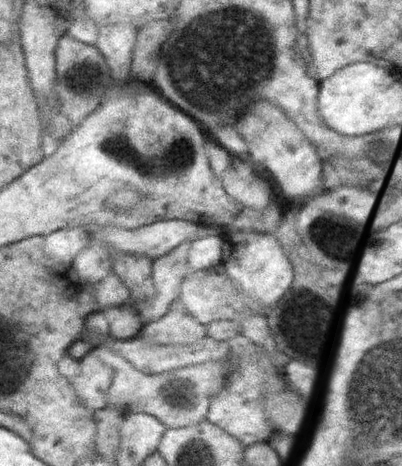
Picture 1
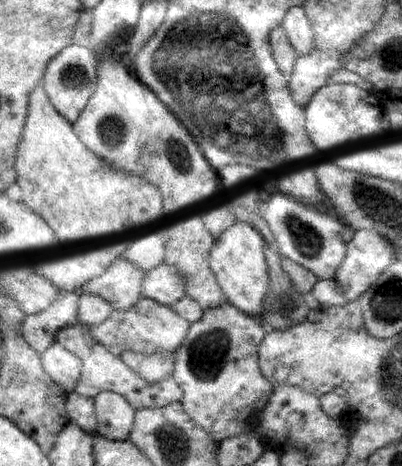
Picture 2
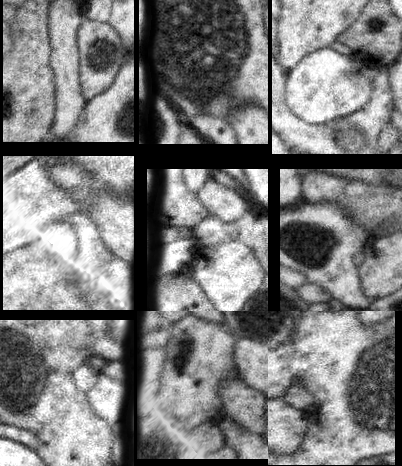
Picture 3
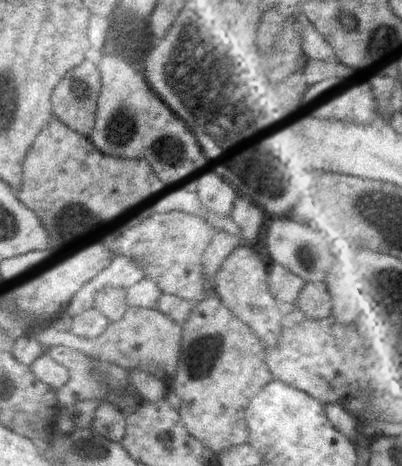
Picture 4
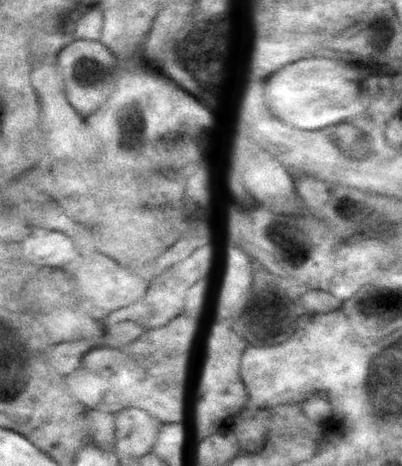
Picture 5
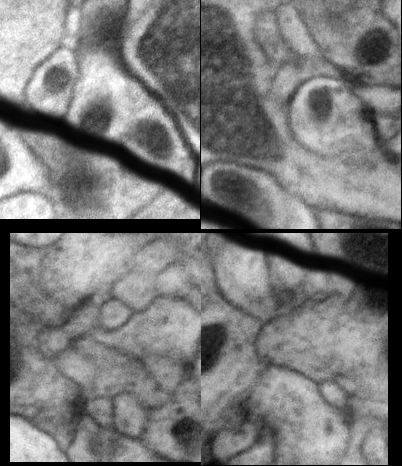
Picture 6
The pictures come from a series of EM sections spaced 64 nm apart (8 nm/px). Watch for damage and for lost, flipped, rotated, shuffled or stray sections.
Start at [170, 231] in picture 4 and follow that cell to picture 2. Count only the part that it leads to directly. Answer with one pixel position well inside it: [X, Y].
[189, 246]

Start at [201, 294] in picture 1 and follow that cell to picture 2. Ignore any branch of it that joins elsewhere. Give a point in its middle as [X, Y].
[164, 285]

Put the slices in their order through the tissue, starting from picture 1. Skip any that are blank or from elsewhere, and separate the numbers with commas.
1, 3, 5, 2, 6, 4

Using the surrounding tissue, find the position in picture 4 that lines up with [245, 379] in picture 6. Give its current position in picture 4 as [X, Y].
[248, 394]

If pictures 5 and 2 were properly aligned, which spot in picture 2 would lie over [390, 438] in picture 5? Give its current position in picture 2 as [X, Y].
[399, 431]

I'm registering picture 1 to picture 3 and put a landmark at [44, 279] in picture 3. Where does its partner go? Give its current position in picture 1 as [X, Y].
[24, 275]

